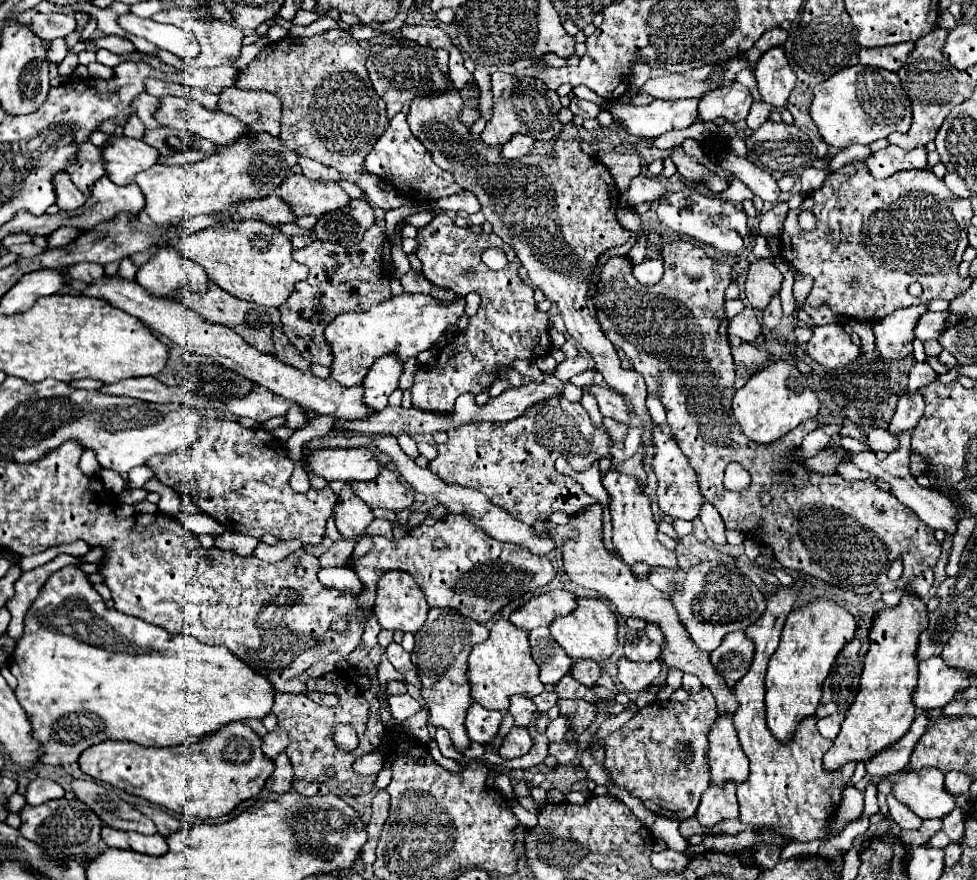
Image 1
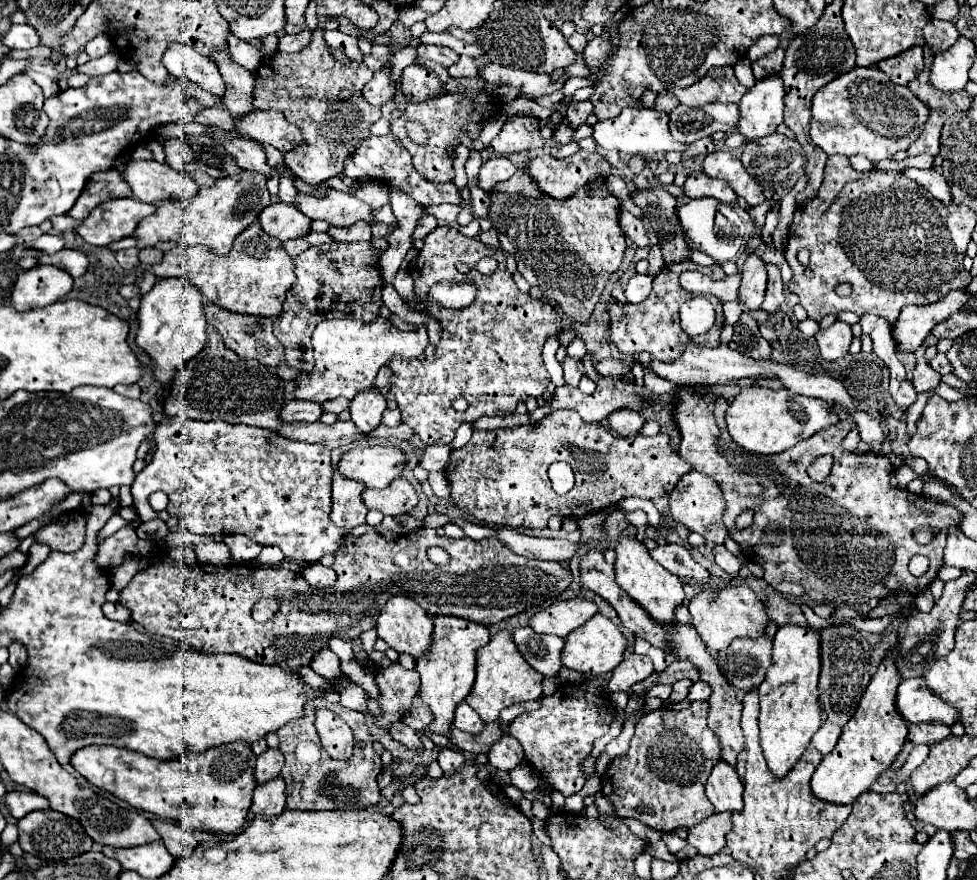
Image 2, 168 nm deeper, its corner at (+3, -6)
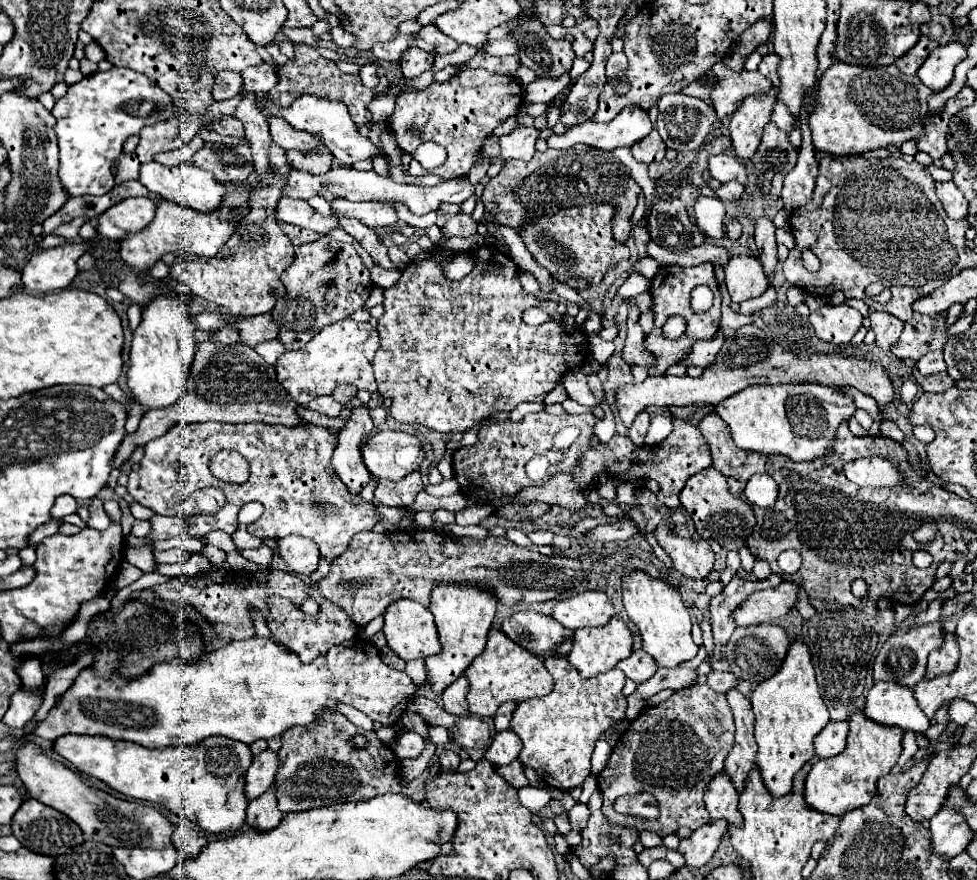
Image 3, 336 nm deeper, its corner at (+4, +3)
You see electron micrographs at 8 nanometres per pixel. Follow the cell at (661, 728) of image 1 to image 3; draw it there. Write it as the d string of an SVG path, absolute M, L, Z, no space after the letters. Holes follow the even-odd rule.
M707 685L679 689L669 701L645 707L619 737L607 767L597 775L603 793L603 813L613 825L635 827L637 831L649 829L661 837L675 833L681 825L699 829L709 821L707 807L703 805L703 789L711 777L723 771L723 761L733 743L733 731L733 715L725 695ZM637 791L651 791L655 795L661 809L657 819L623 815L613 809L617 797Z

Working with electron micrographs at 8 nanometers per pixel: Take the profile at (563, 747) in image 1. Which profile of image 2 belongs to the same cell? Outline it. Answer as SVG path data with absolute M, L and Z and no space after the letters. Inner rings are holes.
M586 678L580 684L564 684L552 696L544 696L538 710L524 712L510 724L510 734L522 744L526 762L562 796L572 796L582 790L586 782L582 762L590 756L594 742L608 732L614 720L614 706L604 692L606 682L608 680L602 678Z

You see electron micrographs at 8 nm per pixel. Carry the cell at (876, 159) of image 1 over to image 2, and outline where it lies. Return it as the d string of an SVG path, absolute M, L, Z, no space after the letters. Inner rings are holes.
M908 168L904 170L904 174L908 178L912 178L914 182L918 182L920 186L924 186L936 200L940 200L944 206L950 206L954 204L954 198L950 194L950 186L948 182L944 180L942 174L938 174L934 168L930 170L916 170L916 168Z

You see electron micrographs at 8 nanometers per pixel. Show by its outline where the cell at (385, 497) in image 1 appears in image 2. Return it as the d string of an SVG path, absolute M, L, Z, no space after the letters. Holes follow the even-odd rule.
M396 478L396 482L384 490L364 490L364 504L380 510L384 516L402 516L418 504L418 494L406 478Z

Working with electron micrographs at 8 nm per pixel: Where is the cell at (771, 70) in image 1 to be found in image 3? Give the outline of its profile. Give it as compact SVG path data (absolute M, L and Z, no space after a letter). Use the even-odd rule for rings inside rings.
M771 87L767 97L745 97L743 105L735 111L729 123L733 149L741 159L753 157L755 149L759 147L763 127L771 121L773 105L777 103L777 87Z

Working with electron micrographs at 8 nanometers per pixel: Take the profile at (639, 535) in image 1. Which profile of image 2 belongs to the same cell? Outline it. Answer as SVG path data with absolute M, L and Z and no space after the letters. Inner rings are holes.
M626 536L620 540L618 548L616 548L616 582L618 586L636 602L640 604L648 616L664 626L670 626L676 622L674 618L674 610L684 602L684 590L682 590L682 582L678 576L674 576L672 572L668 572L664 566L660 566L656 560L650 558L646 546L642 542L638 542L634 536Z

